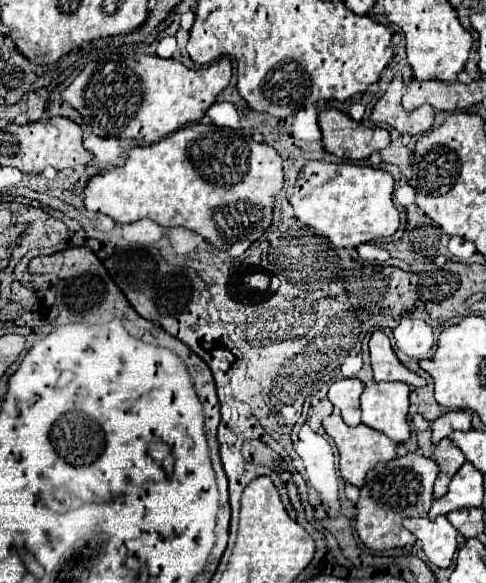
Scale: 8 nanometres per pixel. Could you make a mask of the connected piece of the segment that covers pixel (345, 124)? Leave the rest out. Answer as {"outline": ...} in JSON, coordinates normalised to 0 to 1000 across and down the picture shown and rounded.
{"outline":[[[669,185],[656,192],[656,220],[665,226],[669,257],[718,274],[759,271],[805,244],[792,220],[759,220],[693,185]]]}

